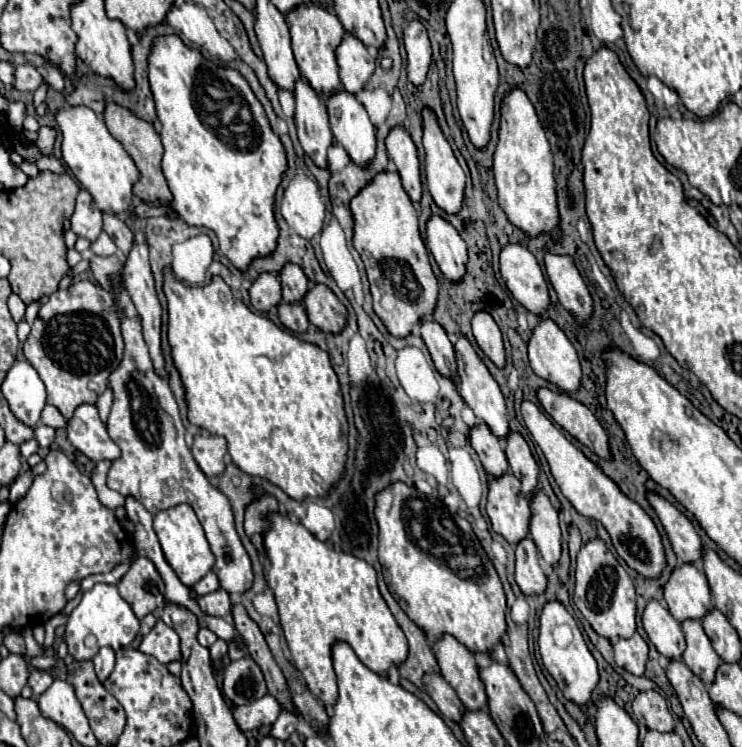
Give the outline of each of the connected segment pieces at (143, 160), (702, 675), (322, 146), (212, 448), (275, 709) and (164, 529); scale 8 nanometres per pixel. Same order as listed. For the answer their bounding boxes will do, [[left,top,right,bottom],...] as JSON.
[[105,103,171,205],[681,621,721,683],[295,77,333,167],[191,435,227,479],[233,695,281,731],[153,505,215,587]]

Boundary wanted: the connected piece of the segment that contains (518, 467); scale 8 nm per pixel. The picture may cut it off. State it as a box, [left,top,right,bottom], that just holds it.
[505,431,537,497]

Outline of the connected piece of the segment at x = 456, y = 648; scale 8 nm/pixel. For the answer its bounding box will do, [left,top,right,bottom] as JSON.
[433,635,487,711]

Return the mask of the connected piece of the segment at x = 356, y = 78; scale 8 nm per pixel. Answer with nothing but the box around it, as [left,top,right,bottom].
[335,33,375,93]

